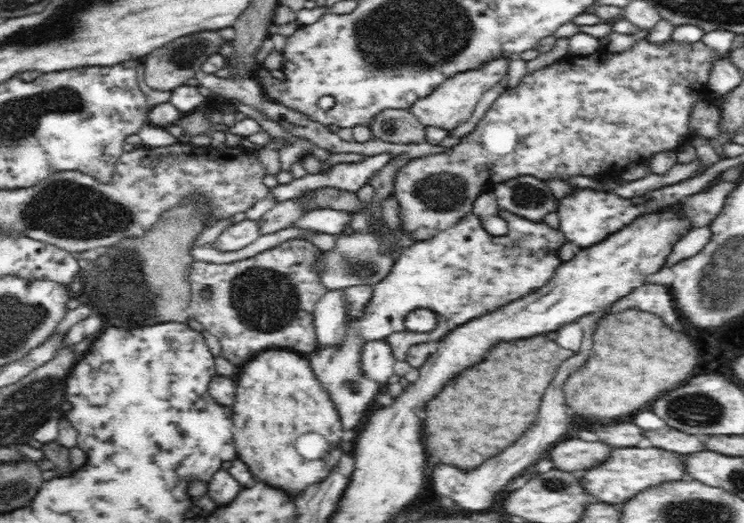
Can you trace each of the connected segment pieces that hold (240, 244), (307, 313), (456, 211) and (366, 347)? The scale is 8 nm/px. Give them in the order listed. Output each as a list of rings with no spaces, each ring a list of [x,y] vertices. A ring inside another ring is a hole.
[[[245,219],[241,222],[230,224],[220,235],[217,242],[210,245],[214,249],[224,252],[240,250],[260,236],[260,225],[258,221]]]
[[[295,239],[282,242],[250,258],[227,264],[194,260],[189,264],[190,311],[193,317],[203,324],[205,330],[218,338],[221,356],[235,366],[250,362],[250,356],[257,356],[258,352],[265,352],[270,348],[288,348],[308,358],[321,346],[314,329],[314,306],[329,291],[324,283],[324,270],[328,268],[327,259],[328,255],[316,244]],[[202,290],[210,292],[210,296],[202,297]]]
[[[645,38],[621,53],[600,54],[596,51],[587,57],[567,54],[561,60],[528,73],[520,80],[520,84],[507,89],[490,106],[460,144],[443,153],[414,158],[399,167],[392,186],[394,198],[400,204],[401,226],[418,242],[430,240],[436,234],[452,228],[466,214],[472,213],[474,200],[480,192],[490,192],[494,185],[500,185],[501,182],[521,176],[536,176],[543,181],[596,176],[602,170],[608,172],[616,166],[622,168],[636,163],[640,158],[650,158],[656,152],[681,148],[690,134],[688,120],[692,105],[702,99],[716,102],[707,80],[712,63],[726,56],[708,48],[702,40],[692,44],[676,44],[672,40],[666,44],[652,44]],[[572,154],[578,154],[578,168],[572,168]]]
[[[372,341],[362,345],[359,368],[366,378],[386,385],[388,378],[394,374],[396,361],[387,341]]]

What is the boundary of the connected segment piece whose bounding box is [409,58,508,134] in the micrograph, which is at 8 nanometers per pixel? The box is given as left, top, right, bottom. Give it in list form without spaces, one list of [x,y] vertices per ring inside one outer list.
[[[498,58],[483,64],[480,69],[466,70],[465,73],[458,73],[451,76],[440,85],[430,97],[417,101],[409,111],[426,127],[434,126],[442,134],[459,124],[465,123],[471,116],[483,94],[488,92],[494,84],[499,84],[508,72],[508,60]]]

